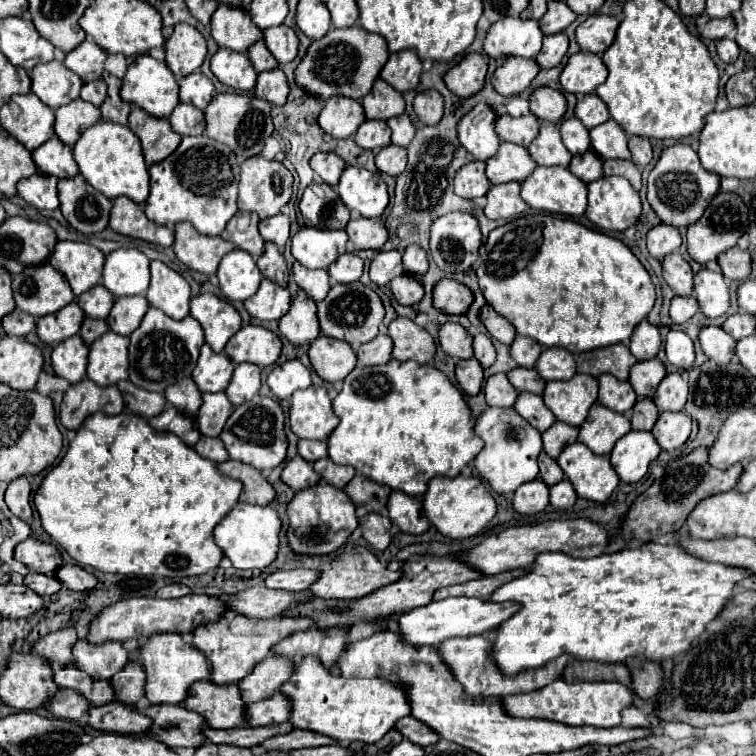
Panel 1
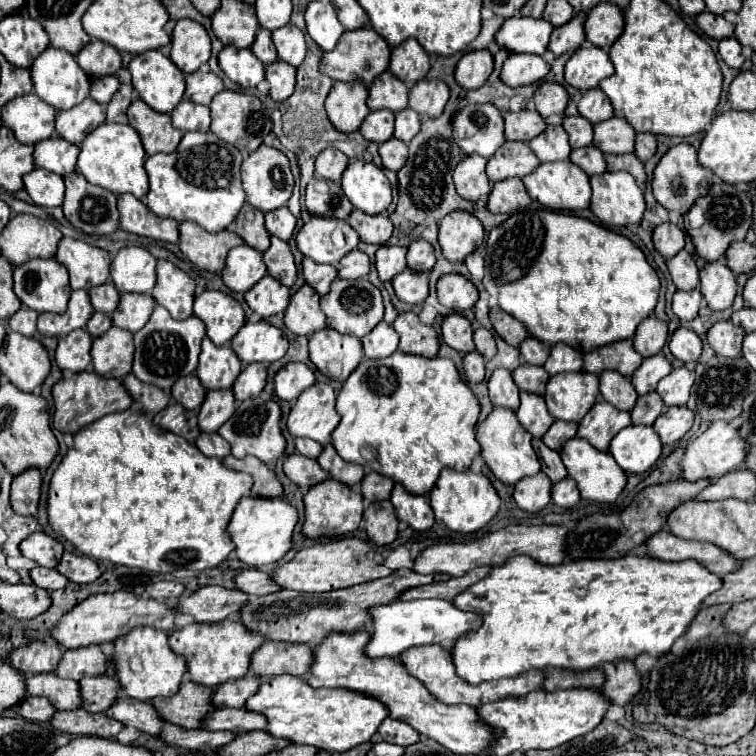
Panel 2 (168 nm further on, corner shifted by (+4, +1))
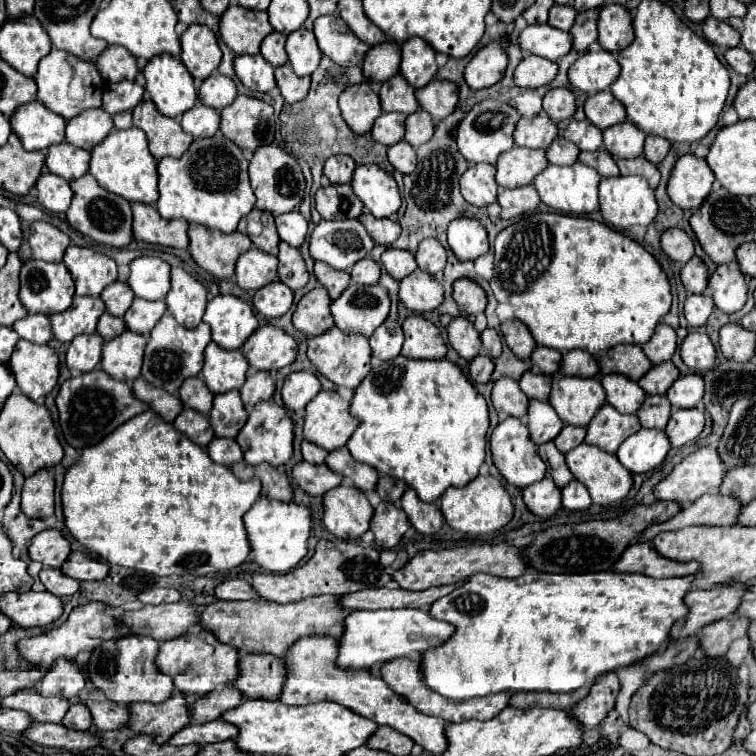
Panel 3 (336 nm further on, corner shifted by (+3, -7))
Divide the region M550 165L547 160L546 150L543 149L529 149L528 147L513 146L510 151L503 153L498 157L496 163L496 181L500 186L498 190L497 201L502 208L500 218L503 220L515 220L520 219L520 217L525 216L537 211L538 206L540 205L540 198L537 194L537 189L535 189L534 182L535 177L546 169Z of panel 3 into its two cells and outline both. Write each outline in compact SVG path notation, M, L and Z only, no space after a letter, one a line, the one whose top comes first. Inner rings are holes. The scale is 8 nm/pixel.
M513 146L498 157L495 178L500 187L523 187L531 185L549 165L546 150Z
M534 185L523 187L505 188L498 190L497 201L502 208L500 218L503 220L515 220L537 211L540 198Z

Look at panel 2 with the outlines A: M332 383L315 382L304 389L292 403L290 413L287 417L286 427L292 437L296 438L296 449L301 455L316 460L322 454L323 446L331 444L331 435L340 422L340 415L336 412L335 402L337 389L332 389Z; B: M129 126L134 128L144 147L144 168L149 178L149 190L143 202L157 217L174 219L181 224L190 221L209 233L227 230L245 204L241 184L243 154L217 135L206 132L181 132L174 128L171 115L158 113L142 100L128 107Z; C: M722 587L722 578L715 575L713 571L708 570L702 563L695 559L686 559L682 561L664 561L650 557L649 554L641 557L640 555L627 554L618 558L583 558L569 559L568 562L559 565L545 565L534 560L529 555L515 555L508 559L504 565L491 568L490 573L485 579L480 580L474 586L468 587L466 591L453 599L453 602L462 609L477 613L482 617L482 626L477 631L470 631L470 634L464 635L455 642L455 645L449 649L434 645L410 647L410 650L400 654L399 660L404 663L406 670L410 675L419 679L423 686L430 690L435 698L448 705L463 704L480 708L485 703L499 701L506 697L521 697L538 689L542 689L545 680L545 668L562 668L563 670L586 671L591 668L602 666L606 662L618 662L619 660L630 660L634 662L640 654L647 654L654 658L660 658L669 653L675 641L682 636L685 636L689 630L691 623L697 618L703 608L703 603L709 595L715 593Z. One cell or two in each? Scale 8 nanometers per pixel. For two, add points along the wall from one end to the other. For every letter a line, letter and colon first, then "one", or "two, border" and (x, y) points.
A: two, border (296, 438), (311, 438), (323, 445)
B: two, border (183, 132), (178, 144), (171, 152), (156, 152), (152, 156), (146, 157)
C: two, border (450, 649), (455, 671), (472, 684), (517, 676), (530, 669), (544, 670)

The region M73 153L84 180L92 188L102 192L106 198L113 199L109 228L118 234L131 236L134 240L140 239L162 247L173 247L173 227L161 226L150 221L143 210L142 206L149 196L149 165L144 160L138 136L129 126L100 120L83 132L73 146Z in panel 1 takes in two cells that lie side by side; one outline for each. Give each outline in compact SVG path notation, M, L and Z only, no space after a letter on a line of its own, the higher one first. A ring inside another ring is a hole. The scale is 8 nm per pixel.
M100 120L87 128L73 146L74 158L84 180L106 198L127 196L145 205L149 196L149 165L144 160L142 145L129 126Z
M127 196L113 199L109 228L134 240L140 239L162 247L173 247L174 244L173 227L150 221L143 207Z

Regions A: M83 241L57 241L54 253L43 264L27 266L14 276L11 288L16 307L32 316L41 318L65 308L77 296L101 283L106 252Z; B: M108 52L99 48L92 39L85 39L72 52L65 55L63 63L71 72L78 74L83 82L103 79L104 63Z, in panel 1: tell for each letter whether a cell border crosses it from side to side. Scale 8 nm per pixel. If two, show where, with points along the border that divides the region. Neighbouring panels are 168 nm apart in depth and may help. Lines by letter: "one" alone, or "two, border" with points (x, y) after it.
A: two, border (48, 260), (65, 277), (74, 297)
B: one

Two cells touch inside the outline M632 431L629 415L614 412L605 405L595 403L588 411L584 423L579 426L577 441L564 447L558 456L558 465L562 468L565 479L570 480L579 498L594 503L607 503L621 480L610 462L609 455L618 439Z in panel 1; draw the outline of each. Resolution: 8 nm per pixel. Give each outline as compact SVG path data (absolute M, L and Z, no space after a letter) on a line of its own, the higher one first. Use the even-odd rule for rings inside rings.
M595 403L579 426L577 442L588 446L594 454L610 455L616 441L631 431L628 414L614 412L605 405Z
M577 441L564 447L557 461L578 497L594 503L607 503L621 482L609 455L594 454Z

